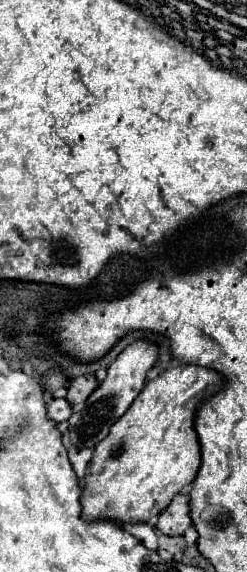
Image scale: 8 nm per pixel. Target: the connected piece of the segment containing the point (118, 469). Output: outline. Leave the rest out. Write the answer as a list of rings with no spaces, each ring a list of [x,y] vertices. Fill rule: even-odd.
[[[181,365],[163,371],[159,377],[149,381],[145,389],[131,403],[127,413],[113,425],[109,437],[95,445],[93,459],[83,477],[83,493],[81,493],[81,517],[83,521],[99,521],[109,519],[115,523],[147,523],[151,517],[157,517],[167,505],[173,501],[177,493],[181,493],[197,475],[201,465],[201,445],[193,427],[197,405],[219,391],[223,379],[213,369],[205,369],[199,365]]]

